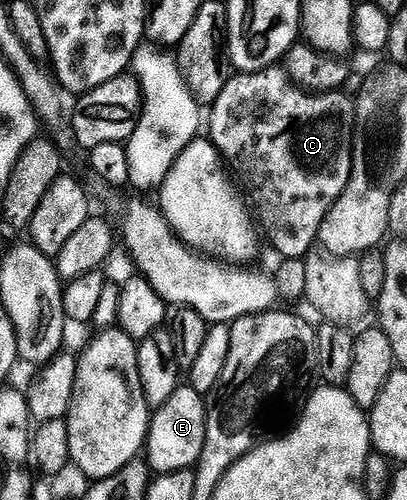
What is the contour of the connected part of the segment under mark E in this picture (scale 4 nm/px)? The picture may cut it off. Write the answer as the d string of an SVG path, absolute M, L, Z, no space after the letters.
M183 383L160 409L151 414L151 425L147 428L145 460L155 475L177 473L199 464L199 456L205 447L205 419L207 403L204 394Z

